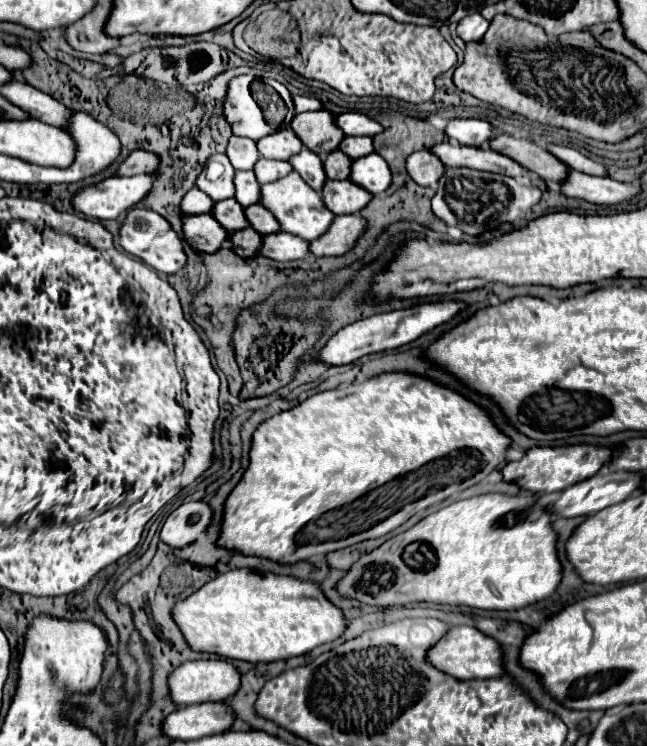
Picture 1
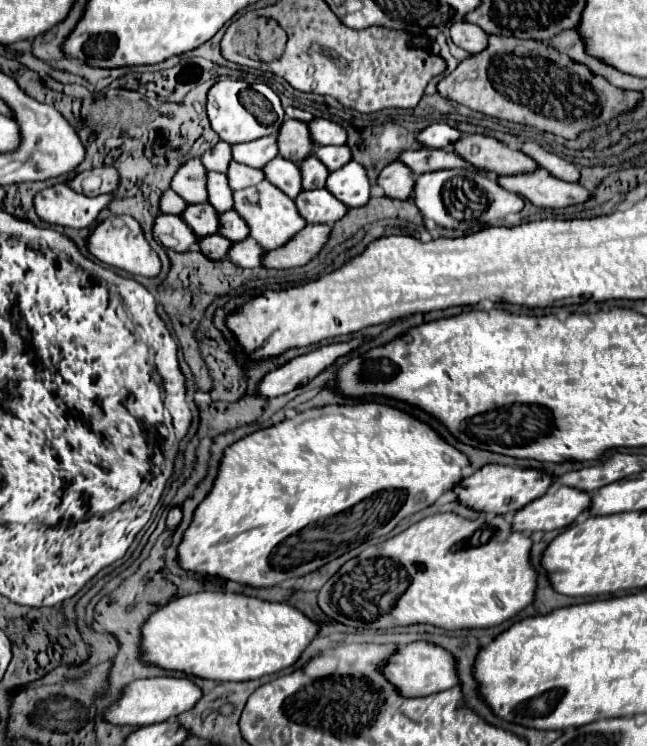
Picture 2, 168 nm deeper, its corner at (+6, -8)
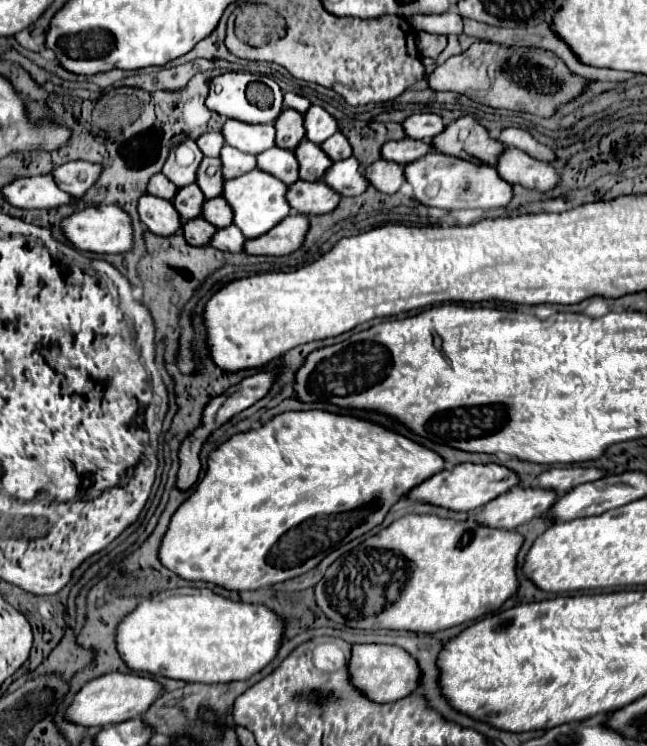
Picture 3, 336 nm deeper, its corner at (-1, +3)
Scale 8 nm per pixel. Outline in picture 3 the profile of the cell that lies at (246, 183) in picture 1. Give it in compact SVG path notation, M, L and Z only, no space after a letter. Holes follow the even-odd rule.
M203 157L197 169L197 185L203 191L205 197L217 197L221 195L221 185L223 185L223 177L221 177L221 161L219 159L211 159L211 157Z

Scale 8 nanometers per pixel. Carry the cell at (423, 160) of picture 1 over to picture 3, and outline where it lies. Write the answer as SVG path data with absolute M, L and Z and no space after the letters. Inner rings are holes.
M379 159L375 163L371 163L365 171L363 171L363 177L369 181L371 187L375 187L379 193L385 193L385 195L391 195L391 193L397 193L399 187L405 183L405 177L401 173L401 165L393 163L393 161L385 161L385 159Z

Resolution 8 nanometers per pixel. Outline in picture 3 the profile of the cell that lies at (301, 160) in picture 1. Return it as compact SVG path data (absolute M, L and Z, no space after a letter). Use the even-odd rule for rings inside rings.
M271 147L265 153L257 155L257 169L263 169L265 173L271 173L273 177L281 179L285 185L291 185L297 181L297 159L293 157L293 151L285 151L279 147Z

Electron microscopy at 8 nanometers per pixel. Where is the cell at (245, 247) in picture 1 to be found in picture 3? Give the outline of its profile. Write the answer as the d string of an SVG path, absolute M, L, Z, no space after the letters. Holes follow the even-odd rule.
M197 217L197 219L189 219L189 221L183 221L183 237L189 245L207 245L209 243L209 237L215 233L215 227L209 225L203 217Z

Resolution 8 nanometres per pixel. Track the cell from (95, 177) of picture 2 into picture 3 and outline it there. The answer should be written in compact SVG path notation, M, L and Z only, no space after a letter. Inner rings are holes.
M71 161L51 171L59 189L69 193L71 197L81 197L87 189L97 181L101 167L87 161Z

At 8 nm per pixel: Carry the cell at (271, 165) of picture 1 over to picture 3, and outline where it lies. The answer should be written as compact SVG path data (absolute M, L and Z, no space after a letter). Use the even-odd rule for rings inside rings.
M223 145L221 153L219 153L219 159L221 159L221 171L223 171L225 179L233 179L233 177L237 177L241 173L247 173L249 169L257 167L253 155L241 153L241 151L237 151L229 145Z

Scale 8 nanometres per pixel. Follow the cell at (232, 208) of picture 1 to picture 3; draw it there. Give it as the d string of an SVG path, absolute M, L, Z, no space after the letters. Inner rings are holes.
M187 185L187 187L177 189L171 203L181 215L181 219L187 221L187 219L195 219L201 215L201 201L205 201L201 189L197 189L197 185Z

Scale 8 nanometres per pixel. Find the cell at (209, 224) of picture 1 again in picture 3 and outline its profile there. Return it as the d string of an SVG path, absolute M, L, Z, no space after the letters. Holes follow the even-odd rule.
M145 195L137 201L139 219L155 235L173 235L181 229L181 217L177 217L173 203L153 195Z

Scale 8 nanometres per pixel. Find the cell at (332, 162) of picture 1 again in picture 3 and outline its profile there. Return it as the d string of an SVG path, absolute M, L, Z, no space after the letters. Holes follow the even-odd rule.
M301 141L293 153L299 163L299 179L303 181L321 181L325 169L331 165L325 153L321 153L319 145L313 145L311 141Z

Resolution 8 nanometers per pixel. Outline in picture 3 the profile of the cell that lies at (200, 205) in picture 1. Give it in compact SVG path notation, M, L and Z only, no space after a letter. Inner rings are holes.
M157 173L157 175L153 175L149 179L149 185L147 185L149 195L161 197L161 199L173 199L175 191L177 191L177 187L163 173Z

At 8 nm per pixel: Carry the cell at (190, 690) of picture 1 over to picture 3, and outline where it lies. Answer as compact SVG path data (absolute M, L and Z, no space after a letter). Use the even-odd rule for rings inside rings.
M109 673L85 683L65 709L65 719L83 727L107 727L111 723L123 723L139 717L161 693L159 683L149 677L133 673Z

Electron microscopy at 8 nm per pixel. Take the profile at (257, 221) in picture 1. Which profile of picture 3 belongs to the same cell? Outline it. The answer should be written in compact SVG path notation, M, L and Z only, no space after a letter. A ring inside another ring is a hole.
M223 197L205 199L203 207L201 207L201 215L205 221L209 221L215 227L231 225L231 219L233 219L233 211L229 209L229 205L225 205Z

